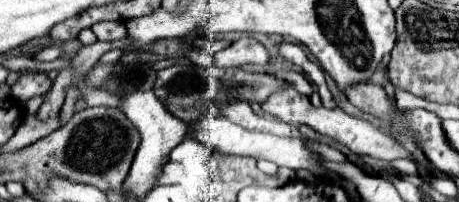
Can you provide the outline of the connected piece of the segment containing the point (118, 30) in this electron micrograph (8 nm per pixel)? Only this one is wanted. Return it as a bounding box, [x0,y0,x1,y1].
[91,21,127,41]

